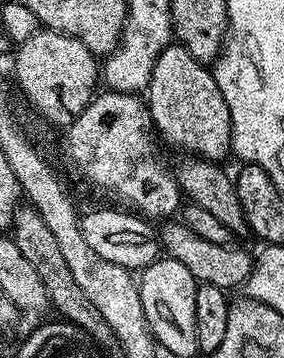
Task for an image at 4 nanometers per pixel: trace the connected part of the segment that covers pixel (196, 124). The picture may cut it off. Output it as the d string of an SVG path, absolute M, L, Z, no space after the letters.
M171 44L155 60L155 72L147 87L149 115L153 117L156 133L173 146L185 150L186 155L208 158L220 163L230 157L233 149L231 136L231 112L219 84L213 78L212 69L206 63L195 60L191 52L180 44Z

